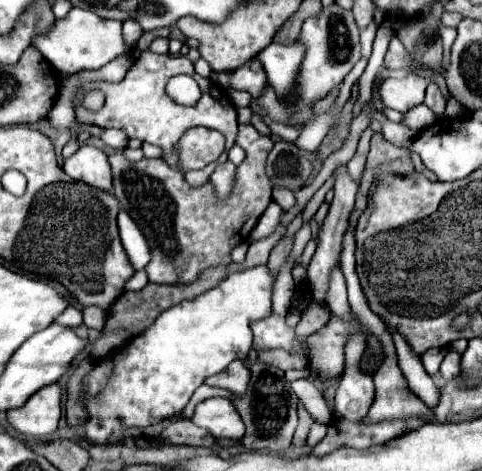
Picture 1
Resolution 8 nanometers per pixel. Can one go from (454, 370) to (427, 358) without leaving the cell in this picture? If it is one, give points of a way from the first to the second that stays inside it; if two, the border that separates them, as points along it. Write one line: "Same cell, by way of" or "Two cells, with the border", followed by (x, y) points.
Two cells, with the border (438, 378), (439, 369), (442, 360), (446, 355), (447, 348)

